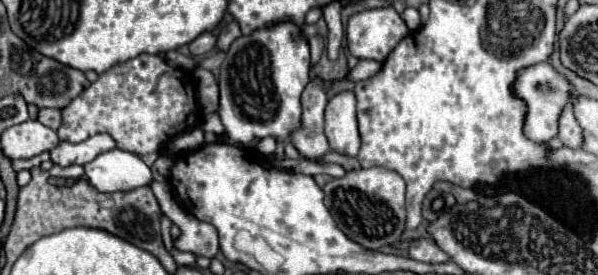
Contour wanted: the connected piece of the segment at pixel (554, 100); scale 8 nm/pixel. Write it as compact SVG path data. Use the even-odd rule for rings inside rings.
M537 63L519 71L519 75L515 75L513 91L515 95L519 95L519 99L527 103L527 119L523 123L523 133L527 135L527 139L535 143L547 143L557 135L559 115L563 107L569 105L571 95L577 93L575 87L563 75L559 75L549 63Z

